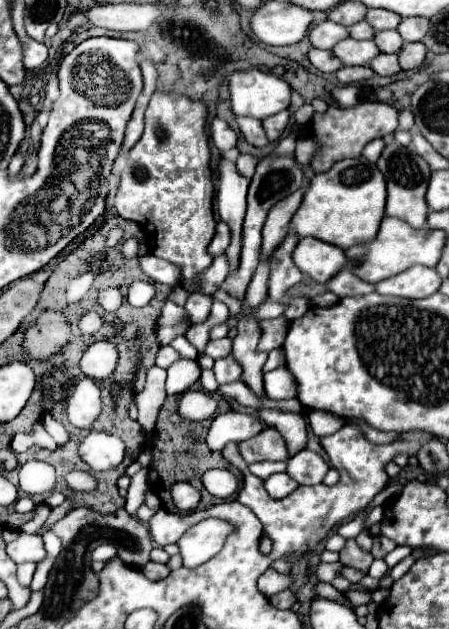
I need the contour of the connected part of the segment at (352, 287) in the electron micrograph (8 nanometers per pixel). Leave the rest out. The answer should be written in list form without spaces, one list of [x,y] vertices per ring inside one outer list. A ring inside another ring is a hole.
[[[341,270],[341,274],[335,274],[335,278],[331,278],[331,282],[327,282],[325,286],[327,286],[327,290],[331,290],[333,294],[337,294],[339,298],[369,294],[369,292],[375,290],[373,284],[367,284],[367,282],[359,280],[359,278],[353,276],[349,270]]]

